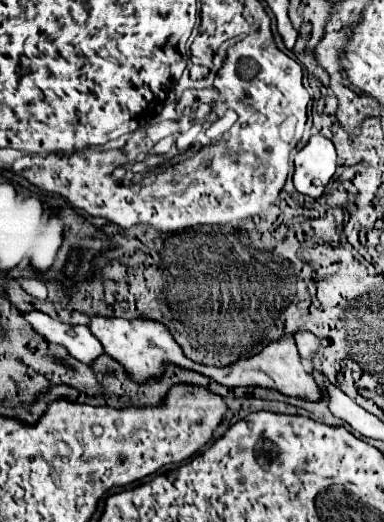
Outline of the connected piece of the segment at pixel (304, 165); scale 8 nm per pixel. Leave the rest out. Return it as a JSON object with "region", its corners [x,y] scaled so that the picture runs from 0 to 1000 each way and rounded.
{"region":[[[820,255],[805,274],[768,297],[768,331],[763,351],[768,362],[805,377],[836,377],[846,354],[862,347],[878,320],[878,289],[872,278]]]}

